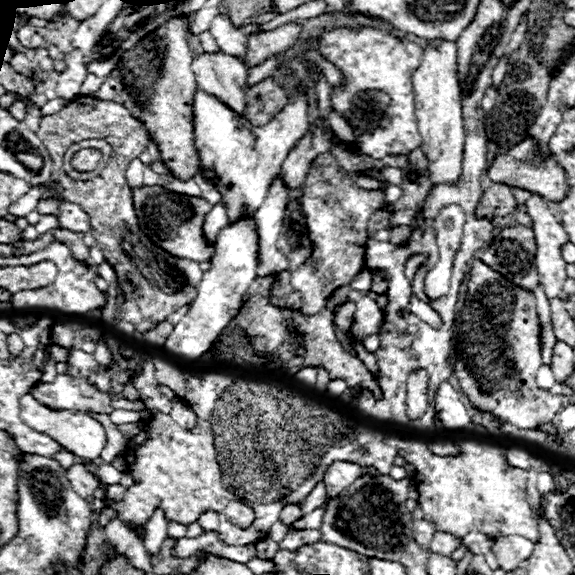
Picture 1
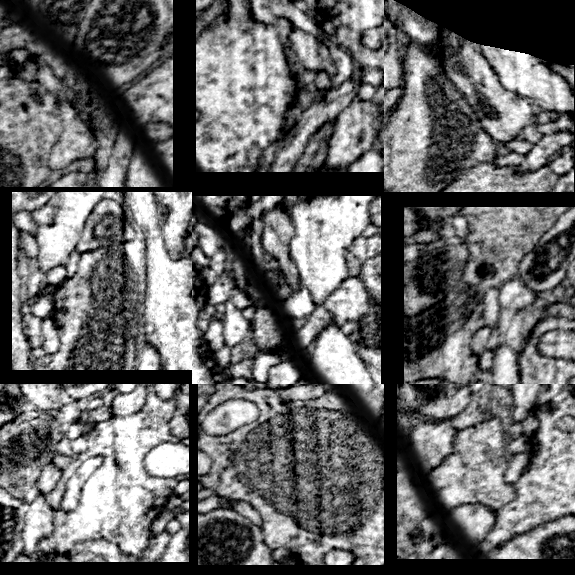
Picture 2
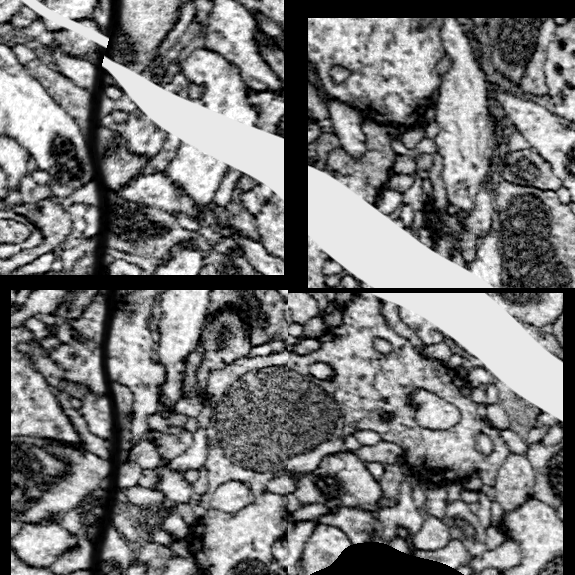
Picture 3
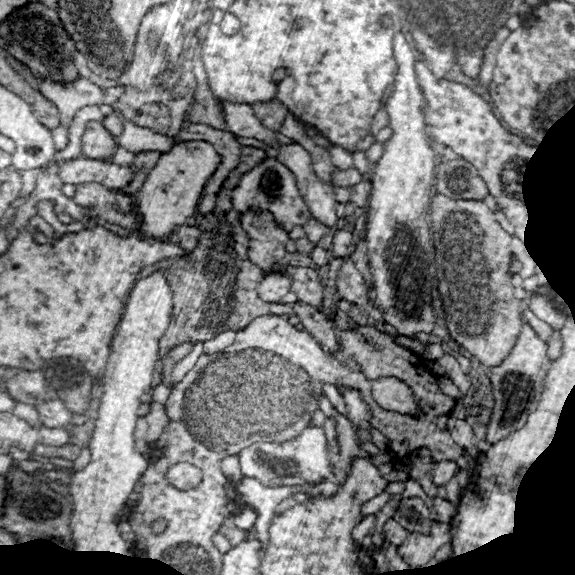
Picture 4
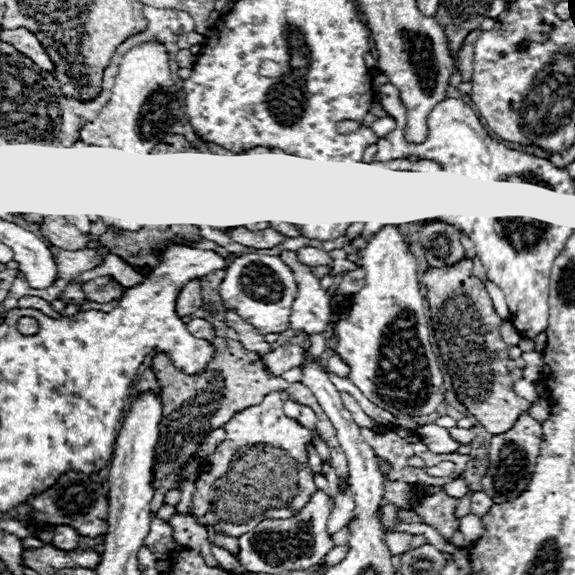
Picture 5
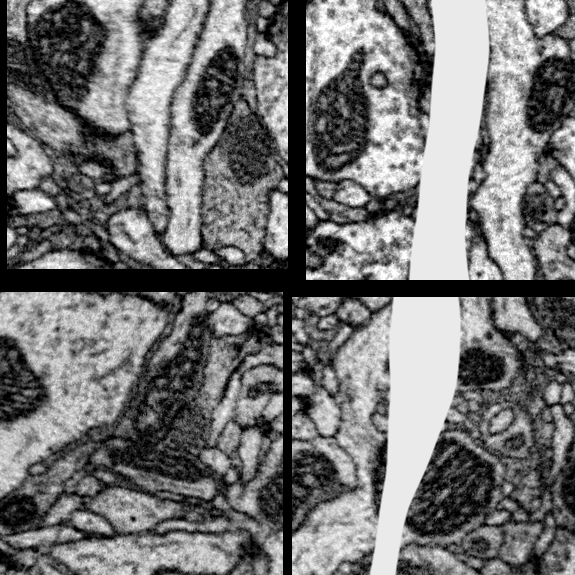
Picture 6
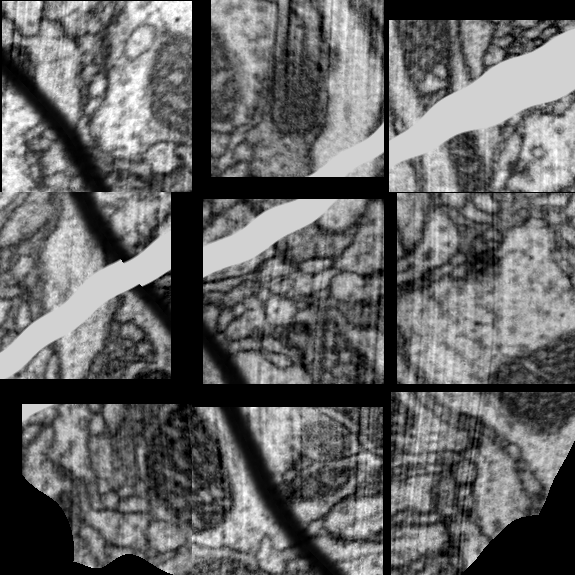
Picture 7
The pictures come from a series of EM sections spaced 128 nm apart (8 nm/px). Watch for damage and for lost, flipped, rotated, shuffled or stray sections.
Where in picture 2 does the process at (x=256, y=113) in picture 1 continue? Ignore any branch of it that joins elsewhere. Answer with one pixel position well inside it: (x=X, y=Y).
(x=315, y=153)

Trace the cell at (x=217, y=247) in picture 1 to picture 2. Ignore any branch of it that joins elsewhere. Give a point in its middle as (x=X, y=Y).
(x=334, y=364)

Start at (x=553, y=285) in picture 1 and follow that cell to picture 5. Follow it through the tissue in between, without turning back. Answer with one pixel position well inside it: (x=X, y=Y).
(x=519, y=232)

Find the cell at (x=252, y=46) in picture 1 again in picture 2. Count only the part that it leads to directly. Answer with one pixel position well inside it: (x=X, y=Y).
(x=314, y=57)

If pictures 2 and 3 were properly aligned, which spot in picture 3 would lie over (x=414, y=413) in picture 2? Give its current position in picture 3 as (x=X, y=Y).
(x=136, y=330)

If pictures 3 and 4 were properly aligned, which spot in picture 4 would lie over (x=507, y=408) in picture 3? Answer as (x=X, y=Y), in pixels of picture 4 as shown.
(x=477, y=409)

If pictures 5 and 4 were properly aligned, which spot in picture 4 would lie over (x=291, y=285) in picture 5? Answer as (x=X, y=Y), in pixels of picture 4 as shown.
(x=303, y=197)

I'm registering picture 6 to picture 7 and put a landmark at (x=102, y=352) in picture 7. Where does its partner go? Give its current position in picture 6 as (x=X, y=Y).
(x=500, y=405)

